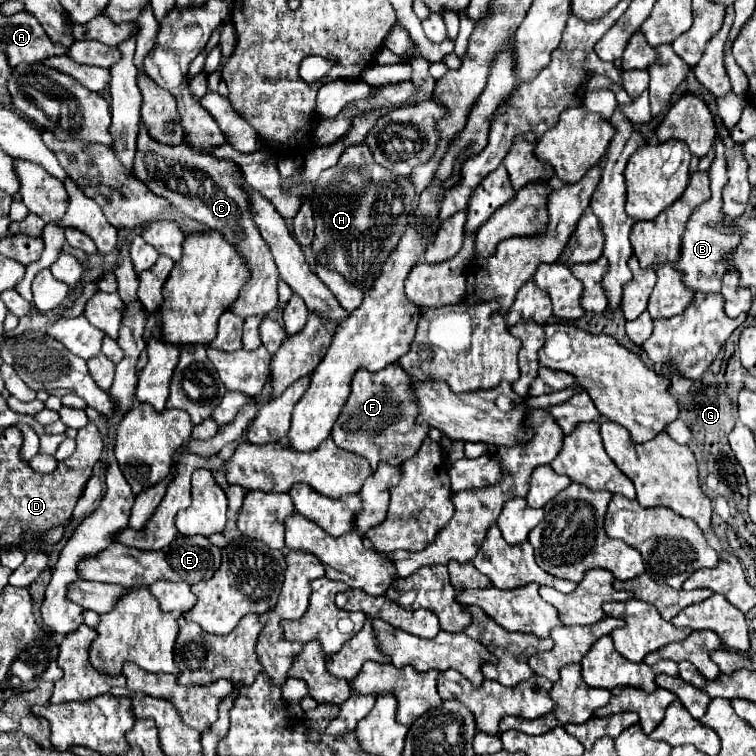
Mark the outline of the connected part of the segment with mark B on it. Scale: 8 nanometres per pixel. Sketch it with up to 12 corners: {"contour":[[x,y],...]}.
{"contour":[[715,141],[707,171],[711,199],[683,233],[675,269],[693,291],[717,293],[725,257],[741,233],[721,209],[727,185],[725,145]]}

